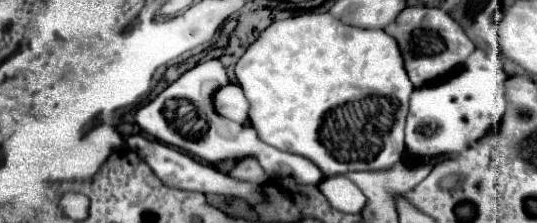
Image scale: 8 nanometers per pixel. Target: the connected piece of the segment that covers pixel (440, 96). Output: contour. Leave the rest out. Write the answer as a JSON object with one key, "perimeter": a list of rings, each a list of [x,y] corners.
{"perimeter":[[[467,68],[445,82],[417,88],[411,94],[405,128],[407,152],[421,158],[433,158],[467,150],[503,120],[507,108],[505,80],[507,74],[501,70],[493,72],[487,68]]]}

